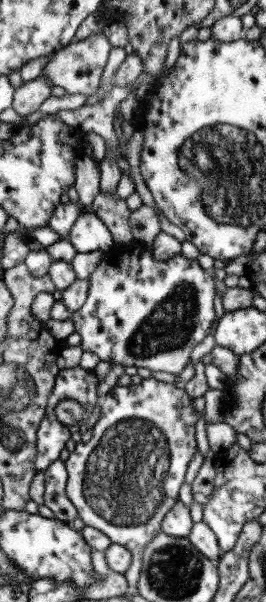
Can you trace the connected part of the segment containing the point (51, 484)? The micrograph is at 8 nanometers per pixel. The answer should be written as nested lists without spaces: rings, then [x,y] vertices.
[[[59,459],[53,460],[43,471],[43,504],[50,509],[55,520],[65,524],[70,523],[77,517],[76,509],[67,499],[64,492],[66,486],[66,467]]]

